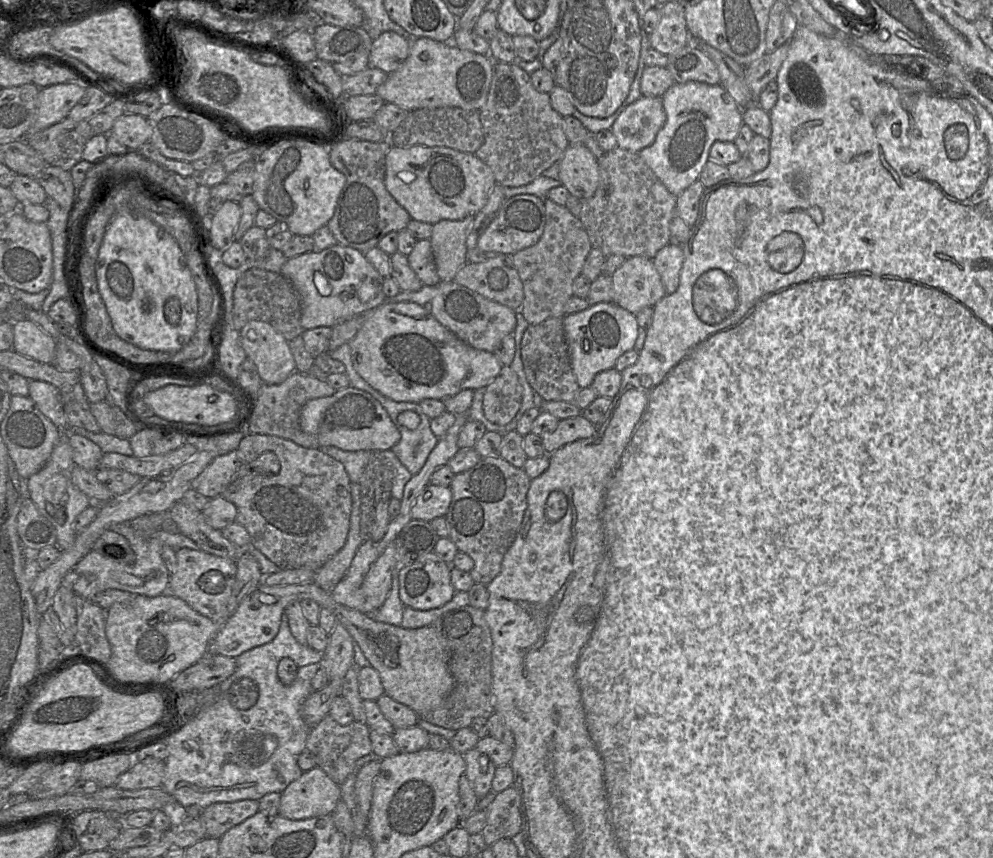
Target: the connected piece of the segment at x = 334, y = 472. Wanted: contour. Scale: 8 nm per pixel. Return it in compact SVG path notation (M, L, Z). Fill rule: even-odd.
M246 432L237 451L242 461L241 475L221 495L236 506L236 522L248 531L250 545L280 569L318 570L344 546L350 529L351 481L344 466L321 448L305 448L274 435ZM266 451L275 453L279 459L280 471L277 474L261 474L250 468L250 463Z

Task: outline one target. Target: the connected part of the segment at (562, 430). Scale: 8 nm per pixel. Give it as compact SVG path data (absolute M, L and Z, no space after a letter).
M582 414L559 420L557 426L540 434L546 454L551 454L562 446L582 438L588 438L595 432L595 425Z

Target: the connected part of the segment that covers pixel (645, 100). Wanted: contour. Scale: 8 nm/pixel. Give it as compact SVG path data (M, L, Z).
M642 95L621 112L610 129L616 137L617 147L631 152L639 152L653 144L665 121L666 113L663 108L662 97Z

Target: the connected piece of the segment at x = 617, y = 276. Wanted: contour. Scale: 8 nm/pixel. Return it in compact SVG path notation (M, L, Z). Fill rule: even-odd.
M632 256L627 258L614 273L610 275L601 273L592 281L586 300L589 305L600 302L612 303L636 315L644 307L654 307L666 294L653 259L643 256Z

